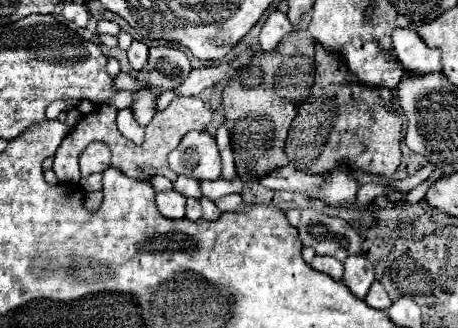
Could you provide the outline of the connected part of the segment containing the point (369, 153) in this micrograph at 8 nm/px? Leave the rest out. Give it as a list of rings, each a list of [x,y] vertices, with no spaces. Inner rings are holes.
[[[323,48],[315,50],[315,64],[317,74],[311,86],[311,94],[293,118],[289,136],[285,140],[285,154],[291,158],[289,162],[299,172],[309,174],[325,174],[337,164],[349,164],[353,170],[369,172],[375,176],[391,176],[399,166],[403,130],[401,116],[385,108],[385,98],[393,98],[391,90],[343,90],[351,84],[357,84],[357,80],[335,54],[329,54]]]

